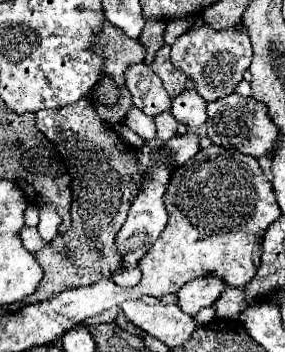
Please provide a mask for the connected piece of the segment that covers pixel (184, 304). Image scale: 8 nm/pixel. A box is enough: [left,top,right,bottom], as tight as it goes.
[177,275,227,315]

